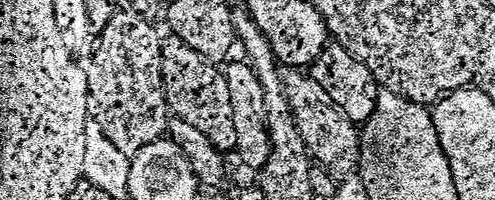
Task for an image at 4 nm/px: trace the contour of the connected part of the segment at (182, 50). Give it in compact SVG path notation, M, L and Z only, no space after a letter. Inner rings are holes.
M170 36L162 44L162 63L164 64L164 80L169 87L168 98L171 103L182 106L176 110L177 117L184 119L192 128L202 130L212 140L212 144L223 152L234 152L238 149L236 132L234 131L234 117L232 116L232 96L223 93L222 106L209 106L206 101L214 94L214 73L219 63L213 58L205 58L188 40L177 36Z

